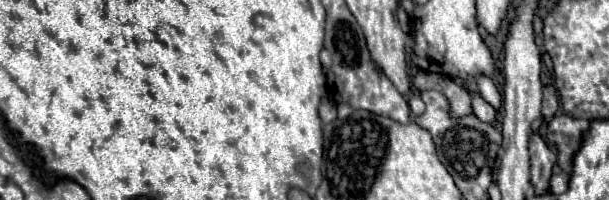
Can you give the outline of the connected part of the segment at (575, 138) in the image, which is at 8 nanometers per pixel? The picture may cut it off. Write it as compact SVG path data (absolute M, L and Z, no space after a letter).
M569 114L553 116L553 120L549 122L547 142L557 146L557 150L559 150L557 164L561 166L563 172L571 172L573 158L575 158L577 150L581 148L583 134L589 130L589 126L591 126L589 120L571 118Z

